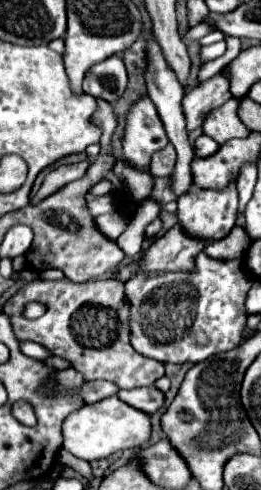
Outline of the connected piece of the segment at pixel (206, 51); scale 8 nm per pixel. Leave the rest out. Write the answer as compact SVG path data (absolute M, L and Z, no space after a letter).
M221 40L221 42L217 42L217 44L211 44L211 46L201 48L201 62L205 64L205 62L209 62L209 60L215 60L215 58L223 56L223 54L225 54L225 50L227 50L225 40Z

